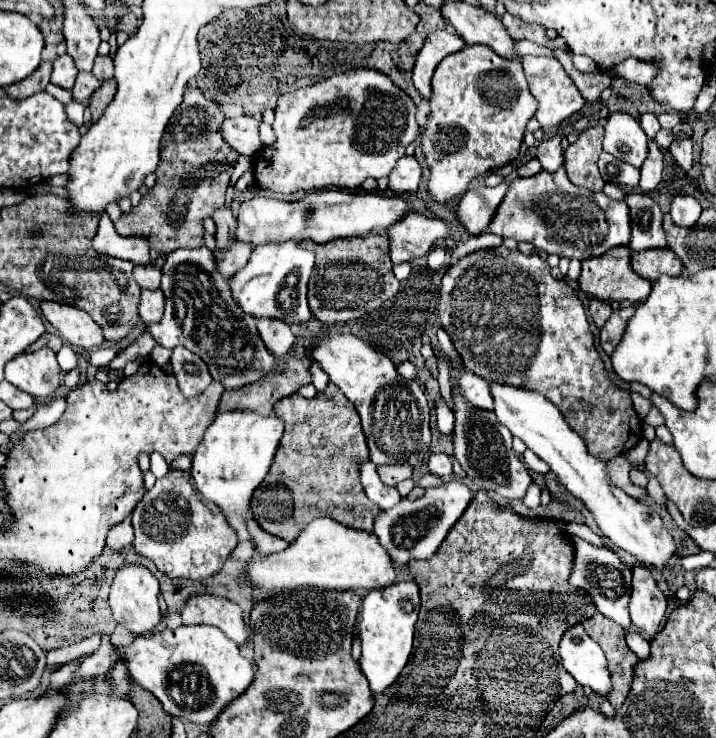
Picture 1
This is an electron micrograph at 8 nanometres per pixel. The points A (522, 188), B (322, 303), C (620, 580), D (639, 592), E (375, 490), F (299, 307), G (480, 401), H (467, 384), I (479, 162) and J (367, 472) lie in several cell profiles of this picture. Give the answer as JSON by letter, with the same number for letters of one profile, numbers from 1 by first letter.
{"A":1,"B":2,"C":3,"D":4,"E":5,"F":6,"G":7,"H":7,"I":8,"J":5}

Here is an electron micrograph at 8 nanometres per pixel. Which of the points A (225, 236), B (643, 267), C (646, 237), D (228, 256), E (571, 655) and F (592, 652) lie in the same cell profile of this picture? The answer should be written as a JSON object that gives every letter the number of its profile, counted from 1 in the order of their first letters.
{"A":1,"B":2,"C":3,"D":4,"E":5,"F":5}

